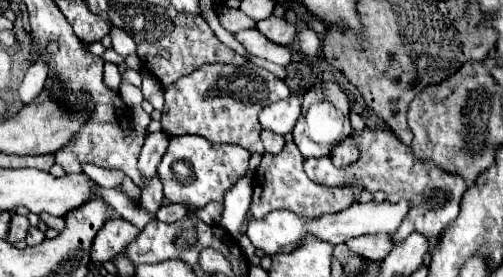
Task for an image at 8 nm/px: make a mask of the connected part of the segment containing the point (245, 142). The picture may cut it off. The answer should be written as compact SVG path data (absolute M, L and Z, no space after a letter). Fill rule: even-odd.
M252 62L244 66L206 64L166 88L166 102L160 124L168 136L196 134L216 144L240 144L252 154L264 154L264 146L260 142L262 126L258 122L258 114L264 106L288 96L290 90L280 78L264 68L258 68ZM248 74L252 74L252 80ZM248 86L252 86L252 102L234 98L234 92L238 96Z

